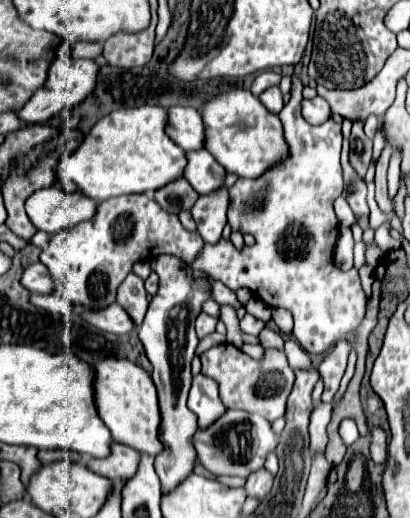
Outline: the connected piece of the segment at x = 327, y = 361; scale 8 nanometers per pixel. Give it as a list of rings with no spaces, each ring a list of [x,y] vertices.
[[[339,341],[333,351],[323,359],[323,363],[319,365],[319,373],[325,381],[325,391],[321,395],[321,403],[331,403],[337,387],[339,387],[339,381],[345,373],[345,365],[347,365],[347,357],[349,357],[349,351],[351,351],[351,343],[349,341]]]

